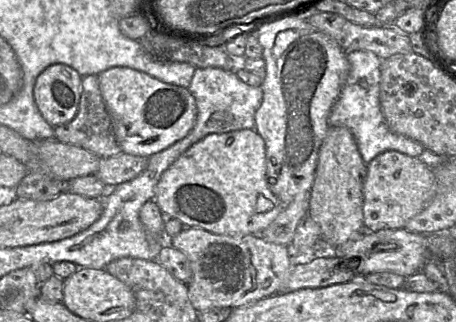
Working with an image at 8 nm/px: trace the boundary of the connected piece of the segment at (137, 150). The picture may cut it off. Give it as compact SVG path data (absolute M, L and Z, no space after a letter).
M111 67L98 74L102 98L112 120L112 131L122 152L149 157L185 137L197 118L197 106L188 88L165 83L129 67Z

